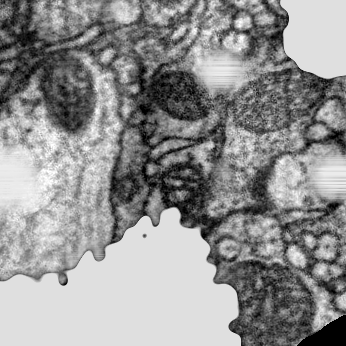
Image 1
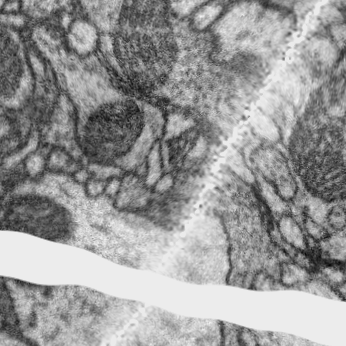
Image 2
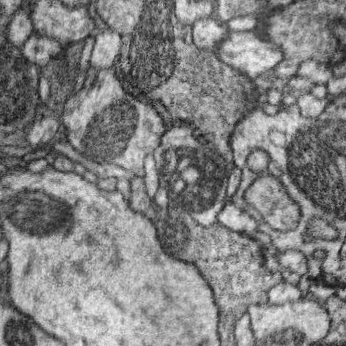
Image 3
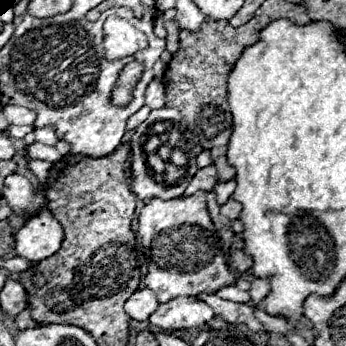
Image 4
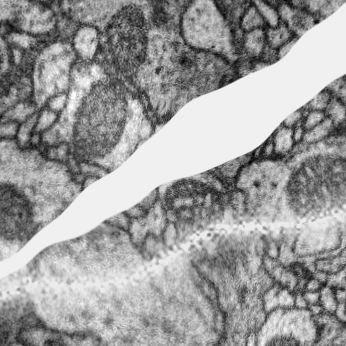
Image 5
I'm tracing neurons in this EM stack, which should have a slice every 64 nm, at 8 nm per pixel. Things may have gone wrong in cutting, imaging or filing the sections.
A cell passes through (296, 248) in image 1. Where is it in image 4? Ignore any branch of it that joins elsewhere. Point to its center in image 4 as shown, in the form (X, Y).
(17, 114)

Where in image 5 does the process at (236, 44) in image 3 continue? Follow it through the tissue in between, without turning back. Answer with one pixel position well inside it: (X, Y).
(254, 41)

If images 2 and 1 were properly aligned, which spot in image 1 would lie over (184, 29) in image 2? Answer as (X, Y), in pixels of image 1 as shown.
(304, 125)

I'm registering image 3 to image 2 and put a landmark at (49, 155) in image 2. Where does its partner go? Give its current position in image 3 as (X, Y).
(52, 163)

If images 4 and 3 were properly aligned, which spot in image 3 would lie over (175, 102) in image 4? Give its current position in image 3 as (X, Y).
(218, 228)

